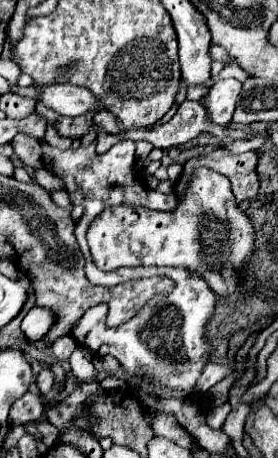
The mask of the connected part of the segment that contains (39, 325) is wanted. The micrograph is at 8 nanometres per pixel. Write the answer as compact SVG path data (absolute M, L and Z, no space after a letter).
M32 306L28 310L28 314L24 316L24 336L30 342L38 342L44 340L44 336L48 334L48 330L52 330L54 326L54 314L48 308L40 308L40 306Z

